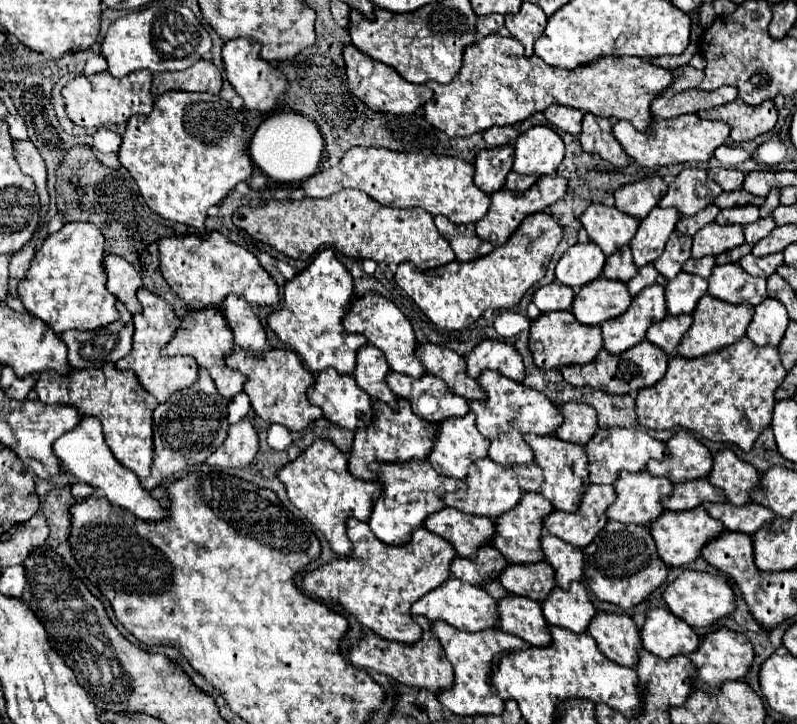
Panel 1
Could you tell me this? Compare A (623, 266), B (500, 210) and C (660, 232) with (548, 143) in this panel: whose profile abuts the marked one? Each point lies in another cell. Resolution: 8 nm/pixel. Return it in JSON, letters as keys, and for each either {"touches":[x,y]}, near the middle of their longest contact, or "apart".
{"A":"apart","B":{"touches":[546,174]},"C":"apart"}

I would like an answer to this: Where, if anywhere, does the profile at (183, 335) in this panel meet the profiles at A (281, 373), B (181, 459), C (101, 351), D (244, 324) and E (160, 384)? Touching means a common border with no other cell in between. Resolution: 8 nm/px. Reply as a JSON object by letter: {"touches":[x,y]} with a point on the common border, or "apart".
{"A":{"touches":[235,369]},"B":{"touches":[214,383]},"C":"apart","D":{"touches":[228,326]},"E":{"touches":[179,354]}}

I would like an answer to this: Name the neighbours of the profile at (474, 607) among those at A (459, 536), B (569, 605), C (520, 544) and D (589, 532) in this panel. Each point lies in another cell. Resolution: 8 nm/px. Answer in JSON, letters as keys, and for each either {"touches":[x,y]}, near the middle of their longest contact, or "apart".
{"A":"apart","B":"apart","C":"apart","D":"apart"}

